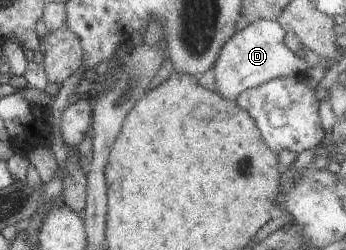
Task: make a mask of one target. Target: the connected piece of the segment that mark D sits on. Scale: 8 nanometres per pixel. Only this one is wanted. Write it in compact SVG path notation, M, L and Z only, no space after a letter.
M257 19L235 33L221 47L212 74L221 98L234 100L242 92L262 85L264 82L289 77L303 77L307 61L292 51L285 43L286 32L273 19Z

